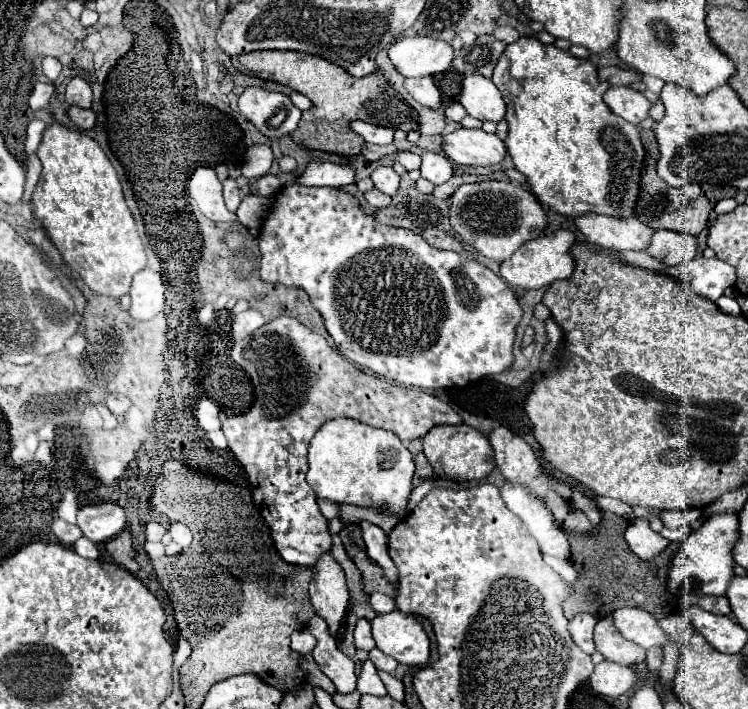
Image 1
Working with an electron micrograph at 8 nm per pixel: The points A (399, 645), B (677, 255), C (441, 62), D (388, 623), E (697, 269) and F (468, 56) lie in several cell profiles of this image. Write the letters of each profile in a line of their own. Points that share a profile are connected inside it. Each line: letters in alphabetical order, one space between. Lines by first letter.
A D
B
C
E
F

